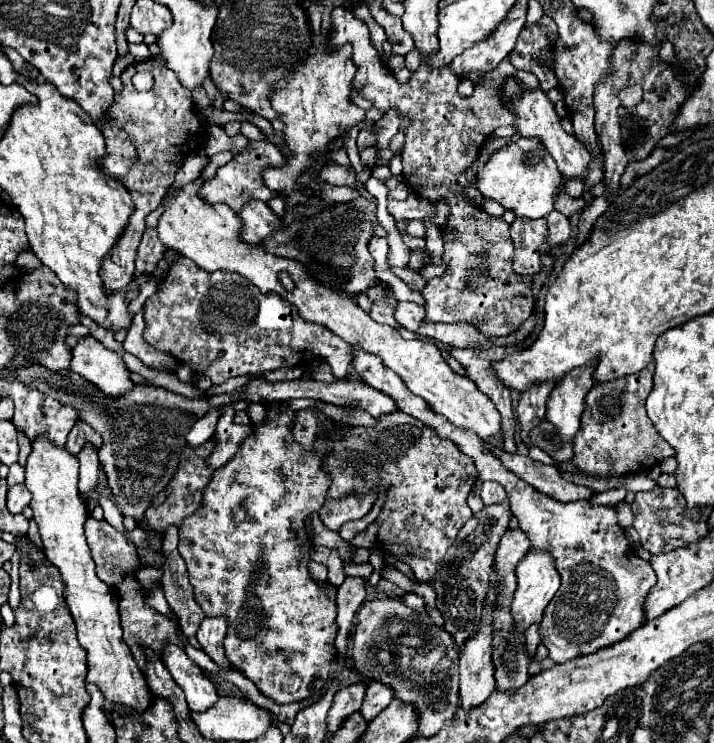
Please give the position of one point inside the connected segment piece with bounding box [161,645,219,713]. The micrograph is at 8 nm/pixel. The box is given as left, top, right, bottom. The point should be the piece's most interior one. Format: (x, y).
(201, 695)

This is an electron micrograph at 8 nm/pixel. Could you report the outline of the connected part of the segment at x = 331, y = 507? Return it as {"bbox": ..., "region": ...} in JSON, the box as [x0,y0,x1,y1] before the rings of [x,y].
{"bbox":[319,495,375,531],"region":[[[349,495],[347,499],[327,499],[319,511],[323,525],[331,531],[339,531],[339,527],[347,521],[361,519],[369,513],[375,503],[375,495]]]}

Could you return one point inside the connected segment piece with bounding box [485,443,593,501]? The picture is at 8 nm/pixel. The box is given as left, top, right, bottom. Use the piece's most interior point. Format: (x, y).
(547, 479)

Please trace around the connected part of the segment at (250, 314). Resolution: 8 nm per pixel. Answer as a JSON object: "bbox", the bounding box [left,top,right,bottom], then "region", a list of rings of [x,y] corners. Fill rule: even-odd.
{"bbox":[145,255,351,385],"region":[[[177,255],[173,265],[169,267],[161,291],[157,291],[153,297],[145,301],[145,325],[147,325],[145,339],[149,345],[177,357],[181,363],[189,363],[195,373],[207,375],[215,385],[237,375],[253,375],[253,373],[273,371],[279,367],[301,365],[309,357],[325,357],[327,363],[331,365],[335,379],[341,381],[347,377],[347,369],[351,363],[349,343],[341,341],[337,335],[333,335],[333,331],[327,331],[321,325],[307,323],[301,319],[295,307],[291,307],[283,297],[275,293],[263,295],[257,287],[251,287],[241,275],[229,271],[205,273],[191,259],[185,259],[183,255]]]}

